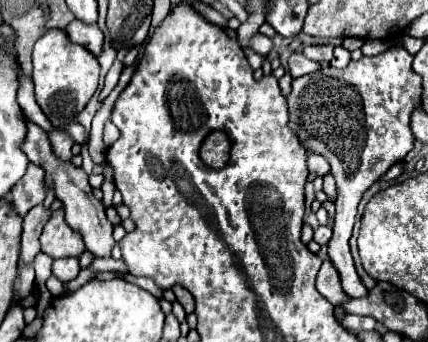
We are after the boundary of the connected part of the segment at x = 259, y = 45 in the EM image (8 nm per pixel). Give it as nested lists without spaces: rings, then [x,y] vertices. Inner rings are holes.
[[[263,36],[263,38],[251,38],[251,48],[263,56],[267,56],[273,50],[273,40]]]

